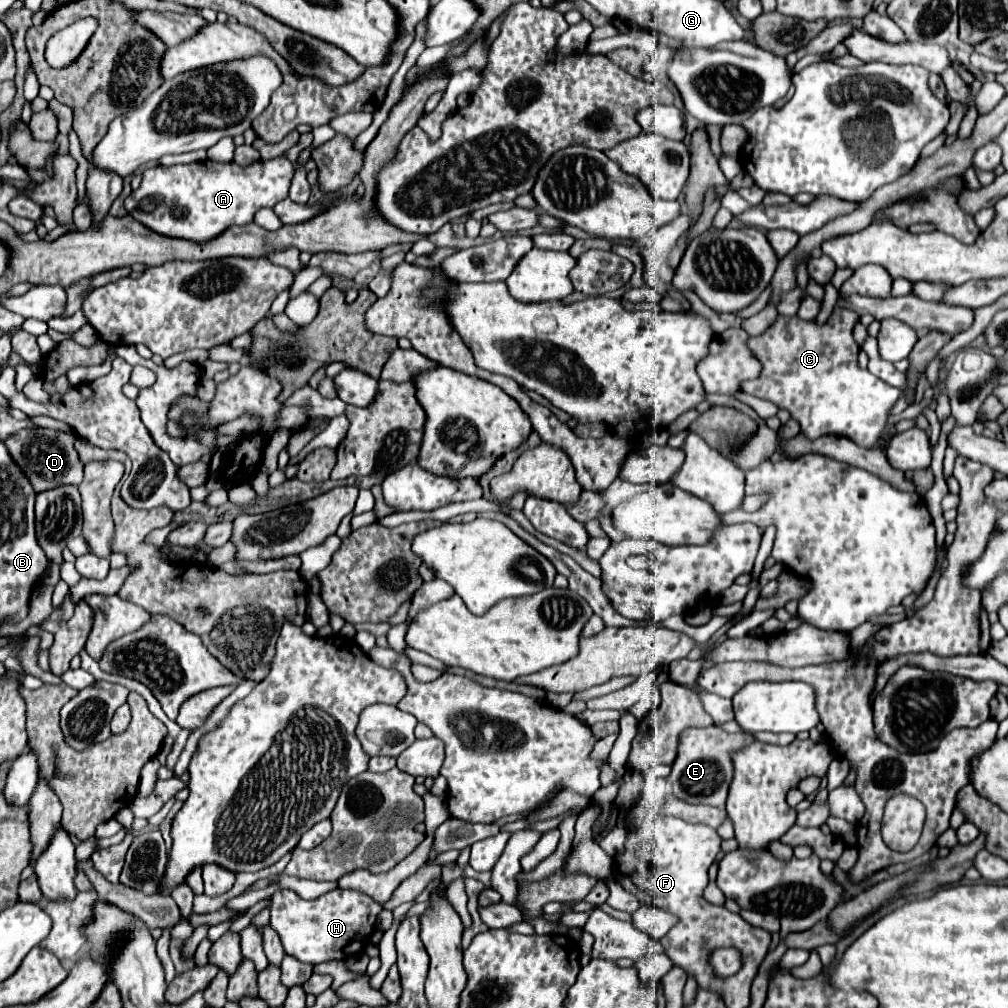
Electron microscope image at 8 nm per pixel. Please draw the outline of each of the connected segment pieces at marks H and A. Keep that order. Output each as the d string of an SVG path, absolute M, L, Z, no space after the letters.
M334 889L312 901L298 897L294 891L278 891L272 895L270 927L282 939L286 955L318 965L326 961L344 961L346 955L362 953L370 943L380 911L380 903L374 903L368 895L350 889Z
M276 157L270 161L258 161L252 165L238 165L238 163L214 163L214 171L210 167L210 161L190 163L190 165L172 165L172 167L150 167L142 173L142 183L136 191L132 191L124 199L124 207L128 215L132 215L136 221L146 225L148 229L174 237L174 239L186 239L194 243L206 243L210 239L216 239L222 231L226 231L232 225L248 225L254 221L254 215L262 207L274 207L282 199L288 197L292 181L292 163L284 157Z

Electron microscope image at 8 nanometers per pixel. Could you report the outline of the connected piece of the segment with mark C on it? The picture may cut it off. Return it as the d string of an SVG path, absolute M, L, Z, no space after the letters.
M834 307L832 315L824 325L818 325L812 321L802 321L798 315L784 317L778 315L778 319L760 335L760 337L748 337L748 349L758 357L762 363L762 371L756 379L740 381L740 389L748 395L772 401L778 405L778 409L790 411L790 415L800 423L800 433L806 435L806 439L818 439L822 435L844 435L850 441L854 441L860 447L872 447L876 439L886 429L888 411L898 401L900 389L884 383L882 379L874 377L868 369L860 369L858 365L858 353L860 347L856 345L852 337L854 325L860 321L854 311L846 311L842 307Z

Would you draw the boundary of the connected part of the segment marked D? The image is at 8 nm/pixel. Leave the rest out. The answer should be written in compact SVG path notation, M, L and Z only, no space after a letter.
M44 427L20 429L18 433L4 439L6 447L10 449L10 457L14 459L14 463L18 463L18 467L22 467L22 473L30 479L36 493L48 491L50 487L80 485L82 483L84 463L78 457L74 441L76 441L76 435L72 431L44 429Z

